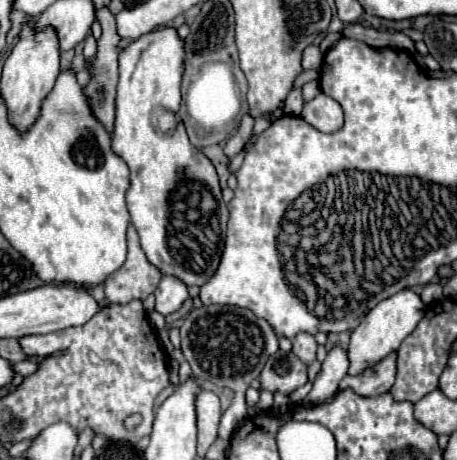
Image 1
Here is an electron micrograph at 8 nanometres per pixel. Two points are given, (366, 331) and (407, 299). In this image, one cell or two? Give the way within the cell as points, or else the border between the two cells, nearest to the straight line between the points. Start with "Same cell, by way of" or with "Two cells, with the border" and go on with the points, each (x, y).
Same cell, by way of (381, 322)

